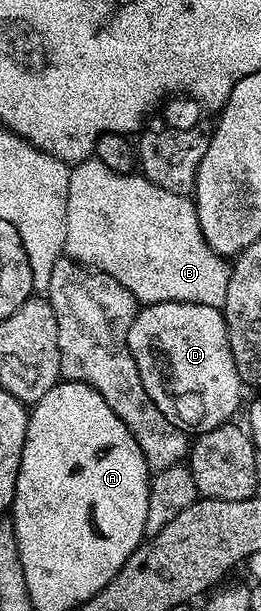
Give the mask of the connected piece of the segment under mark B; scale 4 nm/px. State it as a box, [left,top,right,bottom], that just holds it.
[64,157,232,308]

